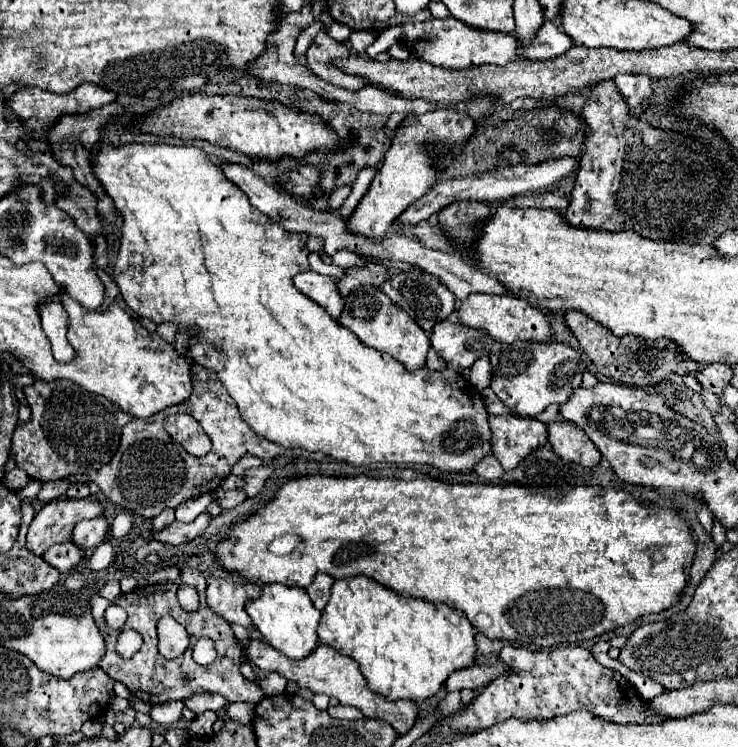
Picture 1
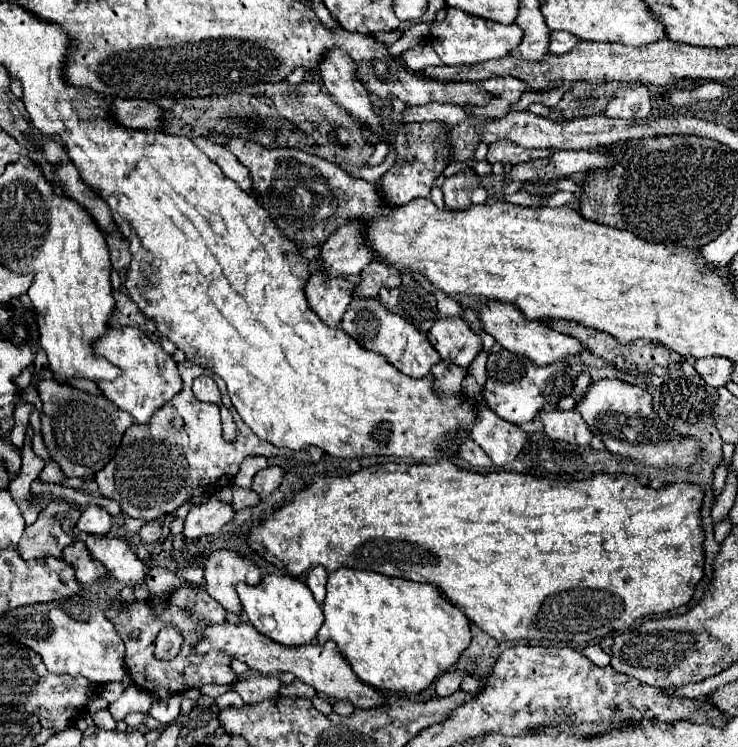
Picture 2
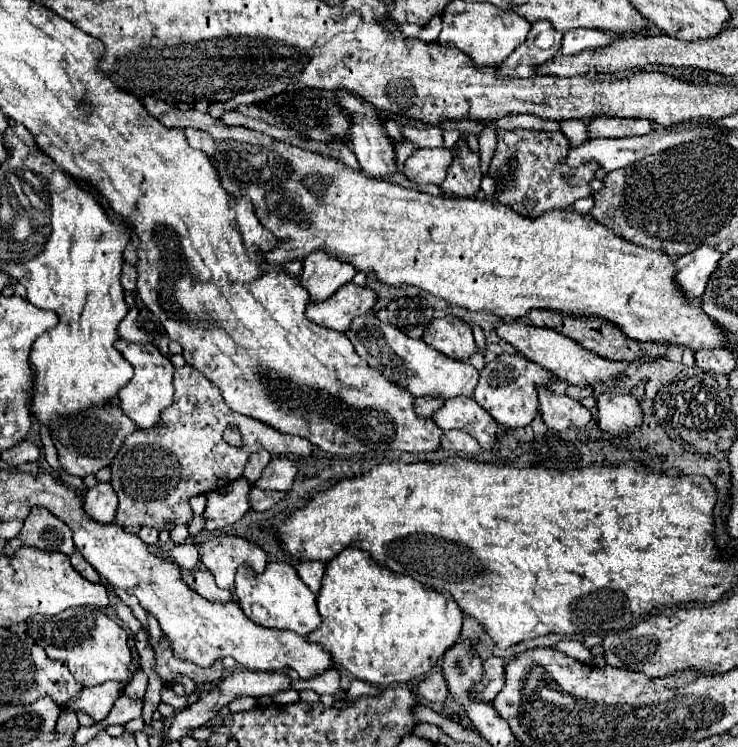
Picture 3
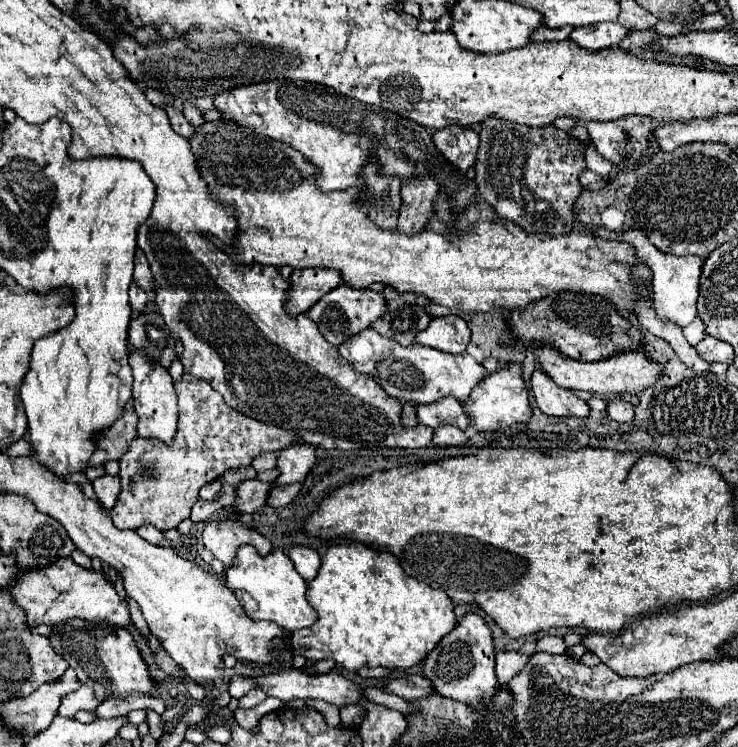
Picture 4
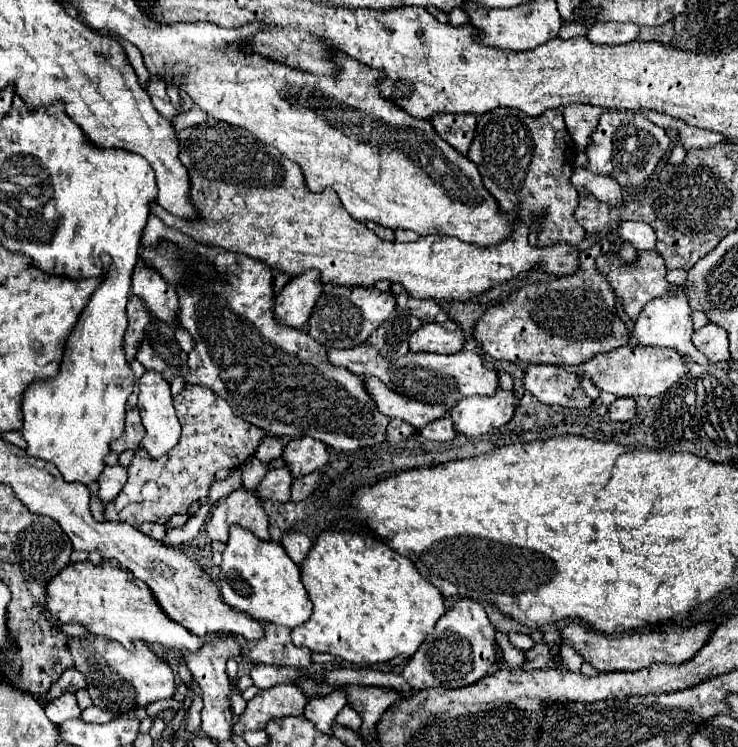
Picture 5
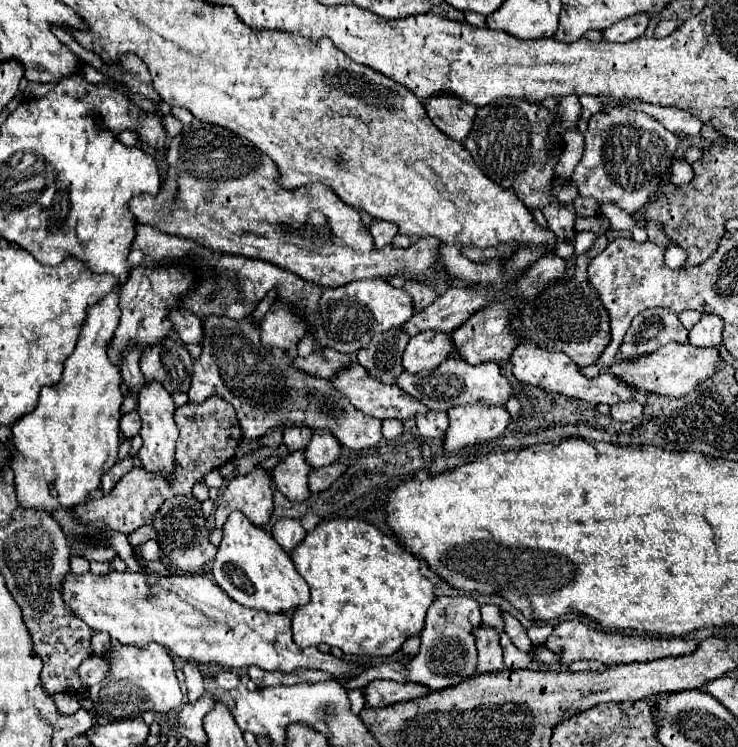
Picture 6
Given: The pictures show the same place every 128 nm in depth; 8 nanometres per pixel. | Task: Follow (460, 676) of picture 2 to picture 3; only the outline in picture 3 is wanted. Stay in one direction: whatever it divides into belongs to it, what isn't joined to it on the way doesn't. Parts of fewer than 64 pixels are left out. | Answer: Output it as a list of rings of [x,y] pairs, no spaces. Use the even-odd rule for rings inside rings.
[[[430,672],[426,680],[416,682],[414,694],[418,694],[426,702],[444,702],[450,696],[448,684],[442,672]]]

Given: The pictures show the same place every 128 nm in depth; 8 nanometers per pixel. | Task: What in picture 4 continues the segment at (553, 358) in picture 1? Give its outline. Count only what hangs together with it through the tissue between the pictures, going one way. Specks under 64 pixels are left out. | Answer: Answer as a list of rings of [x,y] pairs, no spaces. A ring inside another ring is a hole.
[[[508,364],[502,366],[498,372],[484,376],[484,380],[472,390],[464,406],[468,408],[468,416],[472,416],[472,428],[476,430],[502,430],[512,424],[528,422],[532,416],[532,408],[528,402],[528,388],[522,378],[522,366]]]

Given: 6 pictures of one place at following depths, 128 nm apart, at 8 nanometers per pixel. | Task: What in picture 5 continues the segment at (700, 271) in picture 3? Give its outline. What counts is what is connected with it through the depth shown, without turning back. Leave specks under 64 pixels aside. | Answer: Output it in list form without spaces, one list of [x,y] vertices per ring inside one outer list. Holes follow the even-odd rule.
[[[624,222],[618,230],[620,244],[630,244],[638,252],[656,250],[656,236],[650,226],[642,226],[642,222]],[[676,268],[676,270],[668,270],[666,272],[666,280],[670,284],[670,294],[664,294],[664,296],[658,296],[654,300],[650,300],[644,310],[640,312],[638,320],[636,320],[636,326],[634,326],[634,332],[632,332],[632,338],[636,344],[640,346],[668,346],[668,348],[674,348],[678,350],[680,354],[688,356],[688,360],[696,362],[696,364],[708,364],[708,366],[714,366],[714,368],[720,368],[720,364],[712,364],[704,354],[700,354],[694,344],[690,342],[690,336],[692,336],[692,310],[690,310],[690,304],[688,304],[688,296],[684,292],[684,284],[686,284],[686,276],[688,276],[688,270],[682,270],[682,268]]]

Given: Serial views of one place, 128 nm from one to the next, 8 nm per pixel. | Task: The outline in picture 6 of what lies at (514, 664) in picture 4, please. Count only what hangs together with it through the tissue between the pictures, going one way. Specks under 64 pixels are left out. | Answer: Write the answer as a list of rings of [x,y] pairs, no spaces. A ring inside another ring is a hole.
[[[580,620],[560,622],[546,640],[546,648],[560,656],[560,664],[570,664],[576,660],[598,660],[606,666],[630,664],[630,662],[650,662],[666,656],[684,656],[692,654],[698,646],[698,640],[688,638],[654,638],[654,636],[626,636],[626,634],[606,634],[592,630]]]

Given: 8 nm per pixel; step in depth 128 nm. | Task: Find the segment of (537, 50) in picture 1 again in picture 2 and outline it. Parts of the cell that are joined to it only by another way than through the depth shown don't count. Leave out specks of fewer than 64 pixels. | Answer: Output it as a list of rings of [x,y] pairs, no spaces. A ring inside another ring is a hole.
[[[550,32],[548,52],[550,52],[550,54],[566,54],[566,52],[570,52],[576,44],[578,44],[578,40],[576,40],[574,36],[568,36],[566,32]]]

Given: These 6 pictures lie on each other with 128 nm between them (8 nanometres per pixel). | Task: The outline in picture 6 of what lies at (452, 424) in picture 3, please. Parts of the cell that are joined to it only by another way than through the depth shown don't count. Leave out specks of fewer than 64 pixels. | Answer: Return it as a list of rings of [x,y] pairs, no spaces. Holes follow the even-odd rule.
[[[358,362],[352,364],[352,368],[348,368],[348,372],[340,372],[340,376],[332,378],[332,384],[336,384],[336,388],[340,388],[340,392],[344,392],[348,396],[348,400],[358,410],[362,410],[364,414],[368,414],[372,418],[378,418],[378,420],[388,420],[388,418],[408,420],[408,418],[414,418],[416,414],[426,414],[428,412],[428,408],[422,402],[416,402],[412,396],[408,396],[396,384],[382,384],[382,382],[378,382]]]

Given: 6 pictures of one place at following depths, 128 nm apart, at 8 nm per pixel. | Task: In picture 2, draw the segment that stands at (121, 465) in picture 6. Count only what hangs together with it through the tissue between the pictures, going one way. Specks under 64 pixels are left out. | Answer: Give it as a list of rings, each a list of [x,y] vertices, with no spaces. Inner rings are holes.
[[[88,506],[82,512],[82,516],[80,516],[78,524],[76,524],[76,528],[80,532],[86,532],[86,534],[92,534],[92,536],[108,534],[110,526],[112,526],[112,516],[100,506]]]

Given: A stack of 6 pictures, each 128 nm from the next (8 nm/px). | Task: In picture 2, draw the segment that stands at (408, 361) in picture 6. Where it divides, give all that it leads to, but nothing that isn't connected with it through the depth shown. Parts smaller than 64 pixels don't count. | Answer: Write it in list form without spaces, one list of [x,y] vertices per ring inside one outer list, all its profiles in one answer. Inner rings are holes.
[[[458,316],[438,318],[428,332],[428,340],[442,360],[462,368],[466,368],[482,352],[482,338]]]

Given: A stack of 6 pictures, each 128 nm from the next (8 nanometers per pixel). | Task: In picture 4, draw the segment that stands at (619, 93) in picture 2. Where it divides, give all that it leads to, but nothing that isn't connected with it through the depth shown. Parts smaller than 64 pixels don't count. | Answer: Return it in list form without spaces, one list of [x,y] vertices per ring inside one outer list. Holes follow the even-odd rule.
[[[626,116],[614,122],[588,122],[586,130],[598,152],[612,164],[638,164],[642,154],[652,146],[652,140],[648,140],[648,136],[652,136],[652,120],[646,116]]]

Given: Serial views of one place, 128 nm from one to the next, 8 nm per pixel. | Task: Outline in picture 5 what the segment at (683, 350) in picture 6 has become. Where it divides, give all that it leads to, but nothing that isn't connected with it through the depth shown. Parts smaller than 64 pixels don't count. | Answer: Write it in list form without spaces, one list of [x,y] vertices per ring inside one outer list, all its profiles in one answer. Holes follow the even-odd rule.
[[[620,346],[606,354],[596,354],[592,360],[580,366],[566,366],[568,372],[578,378],[588,378],[598,390],[614,396],[638,398],[638,396],[660,396],[666,394],[686,372],[686,358],[672,348],[650,348],[650,346]]]

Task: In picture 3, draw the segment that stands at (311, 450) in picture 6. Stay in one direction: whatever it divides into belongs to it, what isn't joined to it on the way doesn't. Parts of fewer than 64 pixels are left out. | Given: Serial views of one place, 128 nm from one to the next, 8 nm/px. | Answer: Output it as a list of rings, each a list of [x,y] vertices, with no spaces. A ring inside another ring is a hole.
[[[274,458],[262,472],[262,476],[256,480],[256,488],[260,490],[278,490],[286,492],[292,488],[296,476],[296,466],[292,460],[286,458]]]

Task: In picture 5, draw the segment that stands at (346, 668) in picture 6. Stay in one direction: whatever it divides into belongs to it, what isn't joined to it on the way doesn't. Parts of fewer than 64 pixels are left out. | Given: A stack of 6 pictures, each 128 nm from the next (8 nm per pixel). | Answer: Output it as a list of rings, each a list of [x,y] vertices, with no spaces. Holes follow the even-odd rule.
[[[70,562],[62,568],[62,572],[56,574],[52,582],[48,582],[46,590],[44,610],[50,622],[76,622],[88,628],[92,634],[120,642],[124,648],[128,648],[134,638],[148,644],[162,644],[168,650],[186,648],[190,652],[196,652],[204,644],[204,640],[198,640],[198,636],[192,636],[186,632],[186,628],[180,628],[180,624],[172,624],[172,620],[168,620],[168,616],[164,616],[162,608],[156,604],[150,588],[136,580],[132,572],[120,570],[112,562]],[[264,624],[266,636],[262,640],[248,642],[238,638],[242,644],[242,656],[248,656],[256,664],[274,664],[274,666],[296,666],[310,668],[312,660],[308,648],[296,648],[290,640],[290,628]]]

